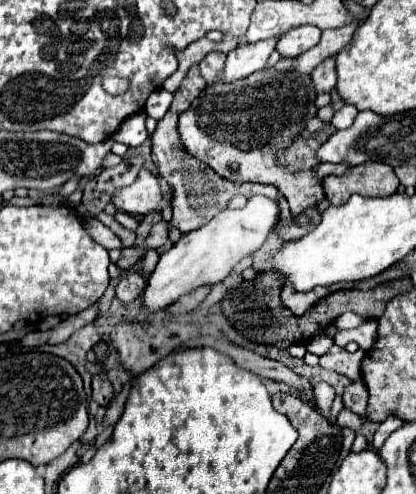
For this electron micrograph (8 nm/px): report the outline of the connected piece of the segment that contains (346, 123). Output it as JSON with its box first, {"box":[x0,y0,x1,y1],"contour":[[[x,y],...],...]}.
{"box":[331,104,359,130],"contour":[[[345,104],[341,110],[337,110],[337,112],[335,112],[335,116],[333,116],[331,124],[333,124],[337,130],[341,130],[341,128],[349,128],[349,126],[353,124],[353,120],[355,120],[357,112],[359,112],[359,110],[357,110],[355,106]]]}

